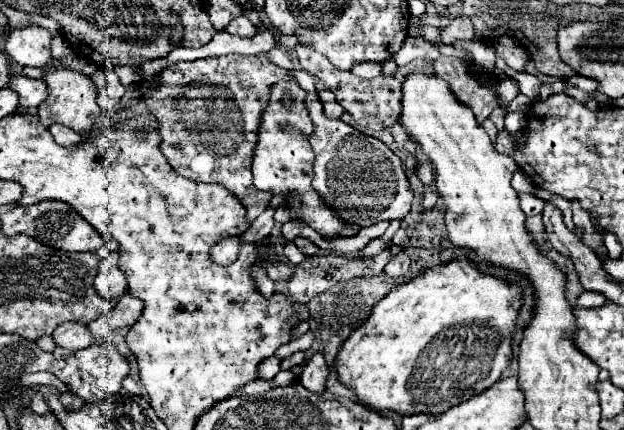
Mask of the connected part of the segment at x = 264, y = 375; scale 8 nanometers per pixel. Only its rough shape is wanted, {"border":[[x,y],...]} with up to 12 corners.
{"border":[[271,356],[261,364],[261,380],[281,370],[281,358]]}

